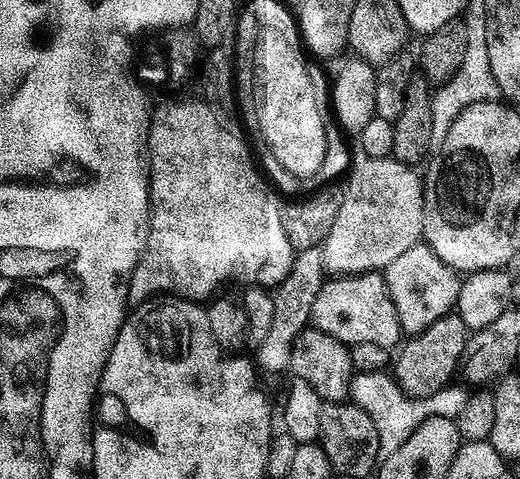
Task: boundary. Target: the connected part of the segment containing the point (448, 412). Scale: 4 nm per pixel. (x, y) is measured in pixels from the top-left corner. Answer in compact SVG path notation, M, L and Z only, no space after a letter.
M384 371L356 373L352 376L350 399L366 413L370 413L370 421L374 421L374 429L378 429L380 459L383 460L390 457L390 453L394 453L394 449L398 449L398 445L402 445L402 441L406 441L406 437L410 437L410 433L414 433L414 429L422 421L430 417L455 419L458 413L462 413L462 405L466 405L469 392L463 386L456 386L446 386L430 397L412 399L397 385L391 374Z

